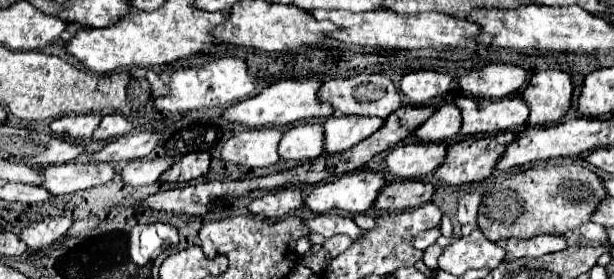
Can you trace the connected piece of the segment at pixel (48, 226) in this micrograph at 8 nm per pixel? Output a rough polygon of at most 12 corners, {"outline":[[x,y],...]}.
{"outline":[[50,216],[20,232],[28,248],[50,246],[66,234],[72,220]]}

